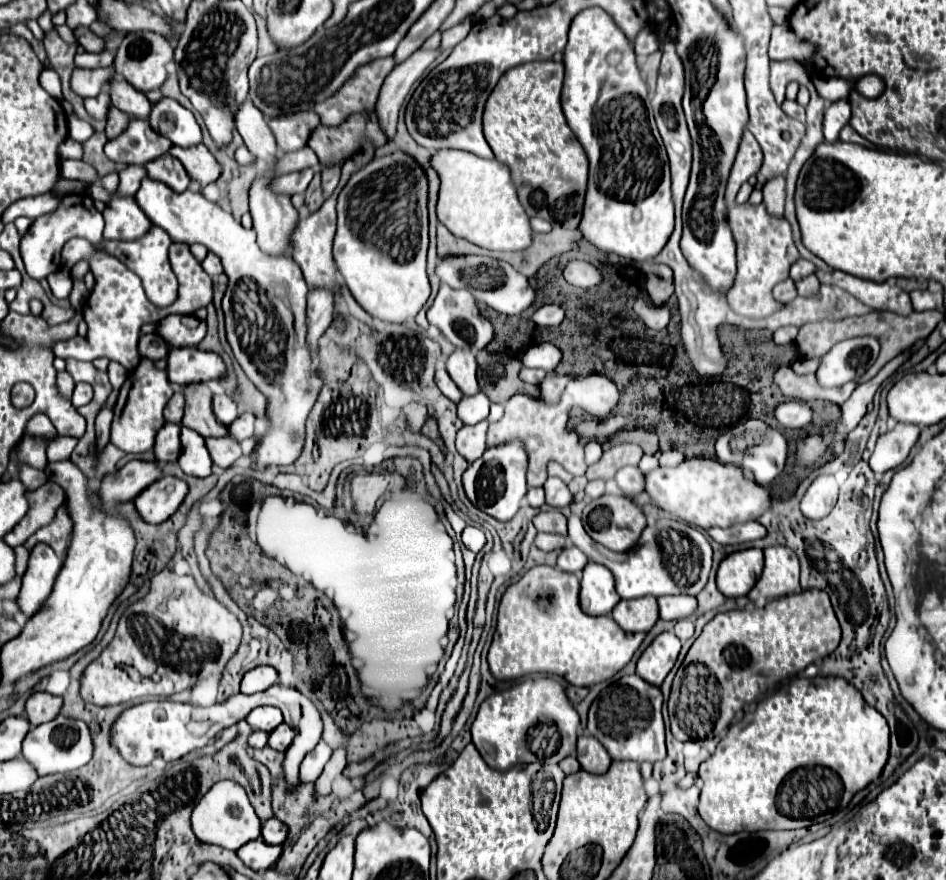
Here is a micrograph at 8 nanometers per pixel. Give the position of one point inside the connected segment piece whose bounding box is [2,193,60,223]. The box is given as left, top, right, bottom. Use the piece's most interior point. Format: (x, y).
(32, 207)

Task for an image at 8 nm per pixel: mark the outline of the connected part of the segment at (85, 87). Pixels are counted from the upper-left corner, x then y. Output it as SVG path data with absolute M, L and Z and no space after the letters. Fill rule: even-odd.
M114 67L108 69L74 69L70 77L70 87L80 97L96 97L102 87L114 77Z

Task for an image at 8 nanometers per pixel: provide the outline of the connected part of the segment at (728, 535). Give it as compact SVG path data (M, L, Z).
M750 521L750 523L742 523L742 525L732 525L728 529L710 527L710 529L706 529L706 533L710 535L710 539L714 539L720 545L746 543L746 541L756 541L756 539L766 537L766 529L758 521Z

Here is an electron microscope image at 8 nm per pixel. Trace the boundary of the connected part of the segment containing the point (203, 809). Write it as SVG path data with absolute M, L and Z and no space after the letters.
M230 779L218 781L218 783L214 783L214 787L210 787L210 791L194 807L190 821L192 821L192 831L200 841L214 843L214 845L226 847L230 851L236 851L244 843L258 839L260 829L262 829L262 823L260 823L258 815L254 813L244 787Z

